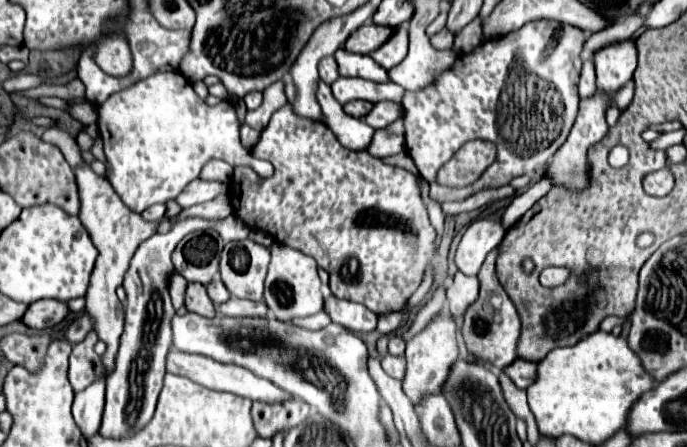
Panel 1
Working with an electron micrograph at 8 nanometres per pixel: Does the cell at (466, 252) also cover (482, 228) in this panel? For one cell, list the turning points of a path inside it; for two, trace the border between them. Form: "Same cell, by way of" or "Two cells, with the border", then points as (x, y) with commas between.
Same cell, by way of (480, 244)

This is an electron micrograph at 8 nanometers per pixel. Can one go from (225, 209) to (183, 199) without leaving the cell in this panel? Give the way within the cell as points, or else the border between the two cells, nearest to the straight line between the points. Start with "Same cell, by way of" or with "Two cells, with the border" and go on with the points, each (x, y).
Two cells, with the border (182, 210), (206, 203), (219, 195), (227, 193)

